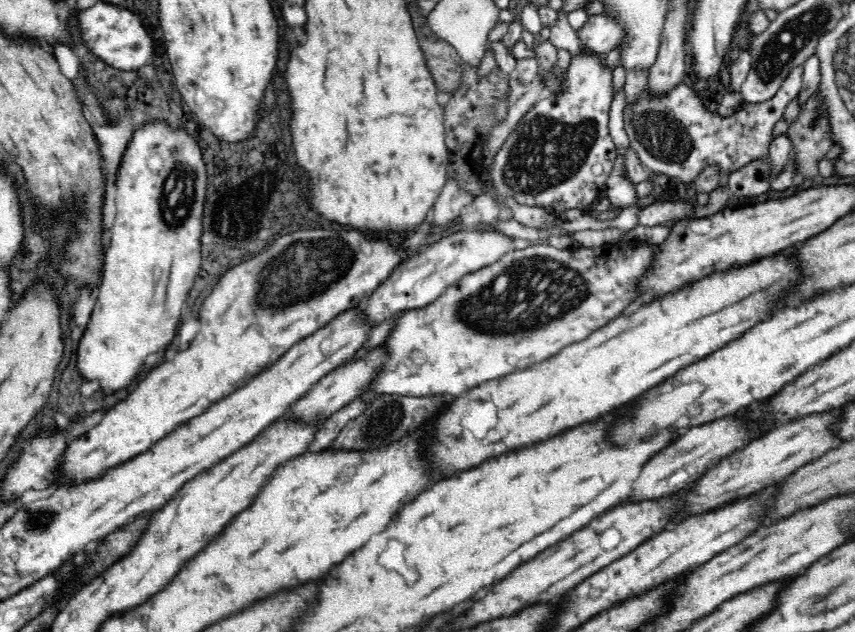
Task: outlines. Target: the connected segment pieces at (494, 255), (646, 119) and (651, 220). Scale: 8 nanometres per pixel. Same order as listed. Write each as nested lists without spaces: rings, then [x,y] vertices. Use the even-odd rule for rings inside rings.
[[[495,230],[488,232],[460,231],[440,242],[424,247],[395,269],[373,292],[360,309],[364,323],[370,328],[382,324],[396,314],[410,309],[420,309],[436,301],[443,292],[465,274],[497,262],[512,250],[513,240]]]
[[[803,65],[790,69],[788,78],[782,81],[782,86],[772,98],[758,103],[743,102],[740,108],[729,117],[720,117],[717,111],[707,109],[698,92],[684,83],[676,85],[665,97],[655,101],[648,101],[644,93],[637,104],[623,112],[629,146],[650,171],[665,174],[668,178],[684,184],[694,183],[706,167],[716,167],[718,174],[727,172],[729,175],[748,163],[766,161],[769,156],[770,134],[772,134],[774,124],[782,119],[786,106],[797,98],[802,78]]]
[[[678,200],[677,202],[655,202],[646,207],[641,207],[639,214],[639,224],[648,227],[654,227],[666,220],[680,220],[684,216],[688,216],[695,206],[686,202],[686,200]]]

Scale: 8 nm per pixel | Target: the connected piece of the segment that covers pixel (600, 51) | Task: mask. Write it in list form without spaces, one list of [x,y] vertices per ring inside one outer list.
[[[590,15],[584,26],[575,31],[581,52],[598,55],[602,58],[610,50],[614,50],[624,36],[623,29],[616,21],[606,15]]]

